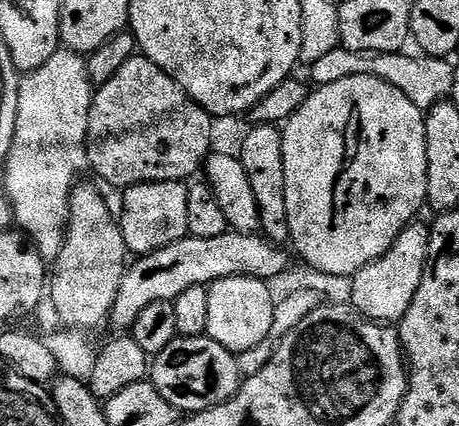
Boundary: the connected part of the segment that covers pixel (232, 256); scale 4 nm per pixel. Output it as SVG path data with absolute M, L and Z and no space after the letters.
M230 229L223 236L211 236L211 240L192 236L180 238L175 244L167 244L167 248L159 248L150 254L140 255L134 261L137 263L134 266L132 263L126 269L119 288L119 296L113 305L112 325L115 324L121 329L118 331L128 331L135 324L135 320L139 320L139 312L143 312L143 308L148 308L151 304L159 304L160 302L172 302L179 296L179 292L187 292L187 288L192 286L209 286L224 278L259 278L266 280L277 276L291 266L288 253L290 254L288 249L275 245L274 242L270 242L260 233L240 234L237 230Z

